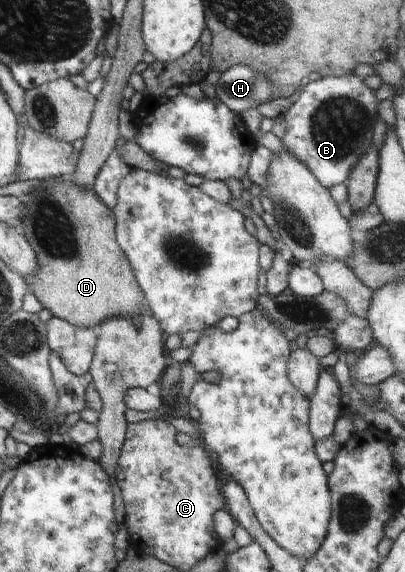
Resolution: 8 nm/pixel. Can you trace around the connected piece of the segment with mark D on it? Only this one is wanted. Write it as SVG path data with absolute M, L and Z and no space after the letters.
M70 177L34 179L33 188L21 198L21 201L24 208L21 229L38 260L36 272L24 276L24 280L28 291L36 296L43 308L78 328L97 329L106 318L114 316L134 318L136 314L140 314L146 307L145 298L138 281L134 278L130 261L116 242L117 225L113 210L94 194L93 189L76 186Z

